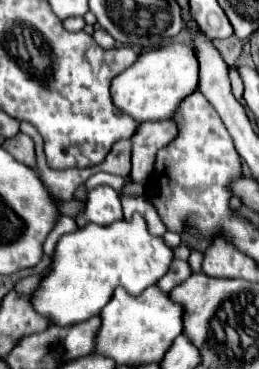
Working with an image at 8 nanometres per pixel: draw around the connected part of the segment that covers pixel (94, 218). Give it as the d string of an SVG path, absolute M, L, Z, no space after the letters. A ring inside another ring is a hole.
M96 186L88 194L86 210L80 216L78 224L84 226L88 222L108 226L116 220L122 220L122 204L120 204L120 194L112 186Z

